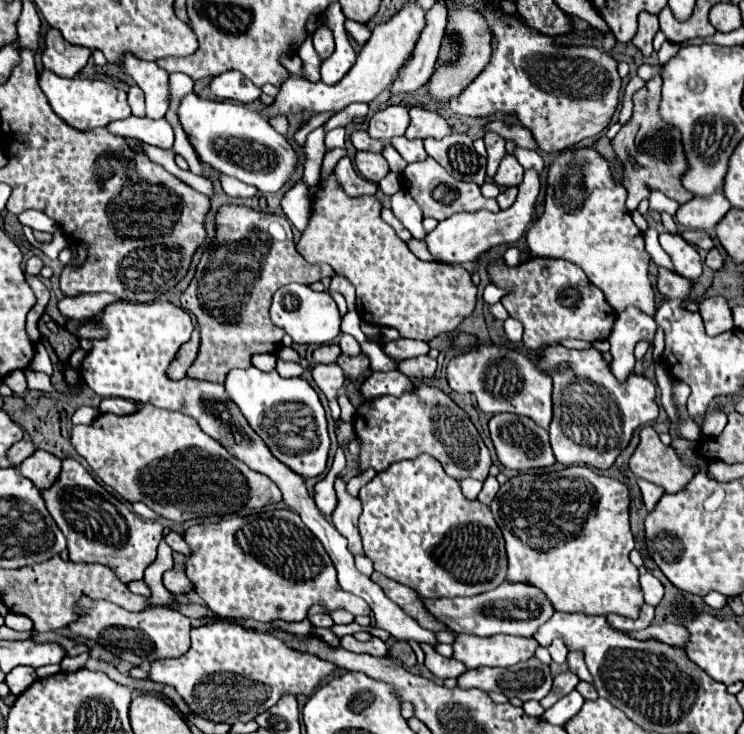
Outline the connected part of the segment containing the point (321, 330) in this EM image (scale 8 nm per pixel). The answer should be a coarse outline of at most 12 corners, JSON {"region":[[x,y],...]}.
{"region":[[303,284],[275,292],[271,322],[297,344],[341,334],[331,294]]}

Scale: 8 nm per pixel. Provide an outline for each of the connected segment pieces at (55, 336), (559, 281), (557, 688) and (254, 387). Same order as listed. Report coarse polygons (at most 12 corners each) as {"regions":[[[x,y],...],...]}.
{"regions":[[[39,320],[39,330],[59,360],[79,348],[79,338],[53,320]],[[567,260],[487,266],[529,350],[611,334],[615,310]],[[571,672],[555,676],[551,692],[541,700],[551,708],[557,700],[575,690],[577,676]],[[251,366],[225,390],[277,460],[303,478],[329,454],[319,396]]]}

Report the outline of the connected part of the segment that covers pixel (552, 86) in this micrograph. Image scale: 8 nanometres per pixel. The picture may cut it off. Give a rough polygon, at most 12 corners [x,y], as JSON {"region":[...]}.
{"region":[[515,18],[455,114],[517,114],[545,152],[609,126],[615,58]]}

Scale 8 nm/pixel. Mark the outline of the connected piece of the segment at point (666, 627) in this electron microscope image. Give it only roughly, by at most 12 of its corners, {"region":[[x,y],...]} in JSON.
{"region":[[651,624],[635,632],[639,638],[653,638],[685,646],[689,638],[683,626]]}

